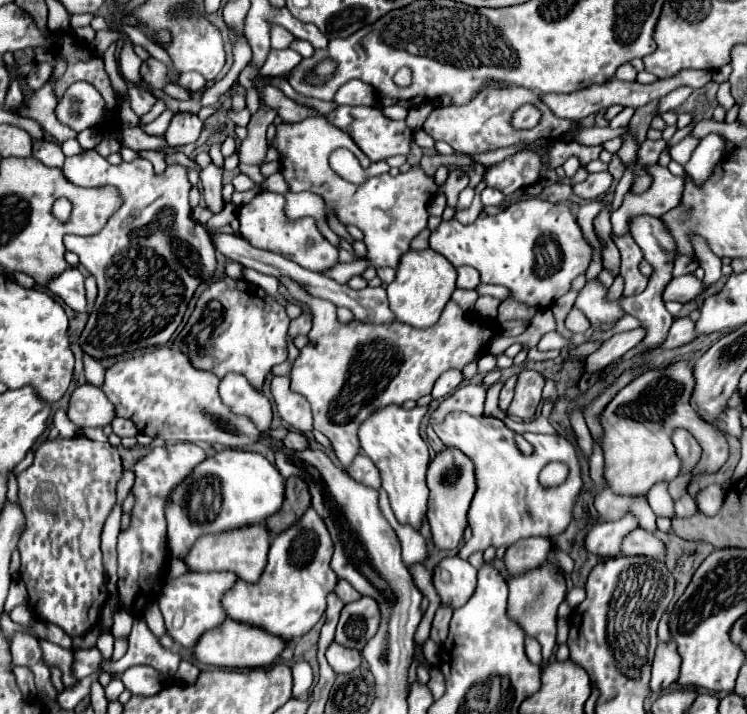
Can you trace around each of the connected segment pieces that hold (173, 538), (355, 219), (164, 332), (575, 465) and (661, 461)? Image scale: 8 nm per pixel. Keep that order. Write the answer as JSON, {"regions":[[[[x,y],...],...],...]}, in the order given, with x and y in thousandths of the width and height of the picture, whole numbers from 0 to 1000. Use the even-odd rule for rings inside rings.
{"regions":[[[[296,630],[288,639],[269,647],[256,669],[229,692],[229,709],[224,711],[224,751],[226,751],[226,768],[234,782],[248,782],[248,776],[256,770],[256,765],[264,759],[272,748],[312,742],[320,737],[333,734],[349,734],[360,723],[371,720],[382,700],[382,669],[368,658],[368,653],[344,633],[331,630]]],[[[419,162],[411,165],[400,174],[376,174],[371,179],[371,193],[365,199],[371,210],[376,210],[376,244],[382,246],[390,269],[403,269],[403,266],[416,266],[427,275],[432,275],[438,291],[446,289],[451,294],[451,303],[456,314],[475,314],[486,328],[489,328],[489,345],[491,345],[491,364],[497,367],[499,375],[531,375],[534,364],[542,353],[548,353],[550,336],[569,319],[569,305],[572,305],[572,280],[582,269],[596,269],[598,286],[609,291],[614,269],[628,258],[628,249],[617,238],[601,241],[598,255],[593,263],[588,263],[580,249],[572,249],[566,238],[550,235],[542,244],[534,246],[502,246],[494,249],[489,258],[478,261],[465,252],[459,252],[454,244],[448,244],[440,232],[440,220],[446,210],[451,207],[465,207],[470,211],[483,230],[489,230],[491,218],[470,196],[470,190],[446,176],[435,162]]],[[[114,210],[111,216],[87,224],[84,244],[103,261],[154,261],[159,263],[159,275],[165,280],[162,291],[143,308],[141,319],[133,328],[116,333],[95,328],[84,332],[87,347],[106,359],[106,370],[130,392],[133,403],[124,437],[119,440],[116,457],[106,473],[111,493],[135,504],[141,499],[162,499],[178,490],[194,490],[205,482],[221,482],[234,459],[242,454],[245,437],[261,403],[272,392],[280,392],[290,373],[288,347],[277,328],[277,319],[261,314],[261,308],[256,305],[256,258],[250,252],[250,238],[245,232],[224,232],[224,238],[210,246],[205,244],[202,227],[194,221],[151,232],[133,213]]],[[[601,577],[582,597],[585,611],[596,625],[612,625],[636,647],[641,686],[631,703],[628,714],[628,737],[632,754],[622,759],[614,770],[614,779],[625,784],[633,773],[647,773],[655,765],[681,768],[695,754],[711,751],[746,751],[756,745],[756,739],[767,728],[767,711],[780,686],[778,655],[770,639],[770,627],[751,611],[730,611],[703,605],[700,611],[714,619],[714,639],[703,639],[689,625],[689,605],[679,599],[671,588],[655,583],[631,583],[625,577]],[[735,647],[759,647],[764,653],[762,669],[751,681],[730,683],[722,675],[722,661]]],[[[920,504],[901,507],[890,515],[874,515],[855,529],[850,529],[845,538],[839,538],[813,569],[813,577],[807,577],[807,630],[813,633],[813,664],[810,669],[815,672],[815,683],[826,692],[839,692],[839,695],[866,695],[874,678],[880,675],[898,675],[914,661],[912,641],[906,639],[901,622],[898,622],[898,608],[906,599],[917,599],[938,625],[938,641],[925,658],[925,669],[936,669],[944,664],[957,664],[976,639],[976,622],[971,608],[965,605],[960,591],[946,591],[941,588],[928,571],[925,571],[925,552],[930,543],[930,527],[928,527],[928,513]]]]}

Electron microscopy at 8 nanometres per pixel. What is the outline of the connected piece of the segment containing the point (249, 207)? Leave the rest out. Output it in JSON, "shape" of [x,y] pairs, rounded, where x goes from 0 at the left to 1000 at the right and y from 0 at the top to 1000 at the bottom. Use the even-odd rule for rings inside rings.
{"shape":[[[356,266],[347,269],[333,286],[323,289],[320,311],[323,311],[323,328],[328,331],[328,336],[344,347],[357,347],[363,353],[379,356],[382,361],[419,381],[438,381],[440,375],[452,370],[454,350],[443,339],[430,333],[422,305],[400,305],[390,311],[382,303],[380,290],[379,273]]]}

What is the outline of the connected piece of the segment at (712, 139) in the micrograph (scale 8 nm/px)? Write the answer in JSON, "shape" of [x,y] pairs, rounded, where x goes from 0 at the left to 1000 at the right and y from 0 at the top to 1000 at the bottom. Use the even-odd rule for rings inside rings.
{"shape":[[[949,188],[944,190],[936,204],[930,207],[925,224],[917,230],[917,244],[920,249],[925,249],[925,255],[930,261],[941,261],[954,238],[960,235],[960,230],[965,227],[965,221],[971,218],[971,199],[963,188]]]}

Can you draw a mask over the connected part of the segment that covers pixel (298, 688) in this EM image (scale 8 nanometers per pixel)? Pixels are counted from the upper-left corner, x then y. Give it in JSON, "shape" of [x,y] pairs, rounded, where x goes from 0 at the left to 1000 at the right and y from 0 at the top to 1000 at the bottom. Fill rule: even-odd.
{"shape":[[[395,927],[390,933],[390,938],[392,938],[392,975],[408,978],[416,964],[416,955],[419,955],[416,933],[411,927]]]}

